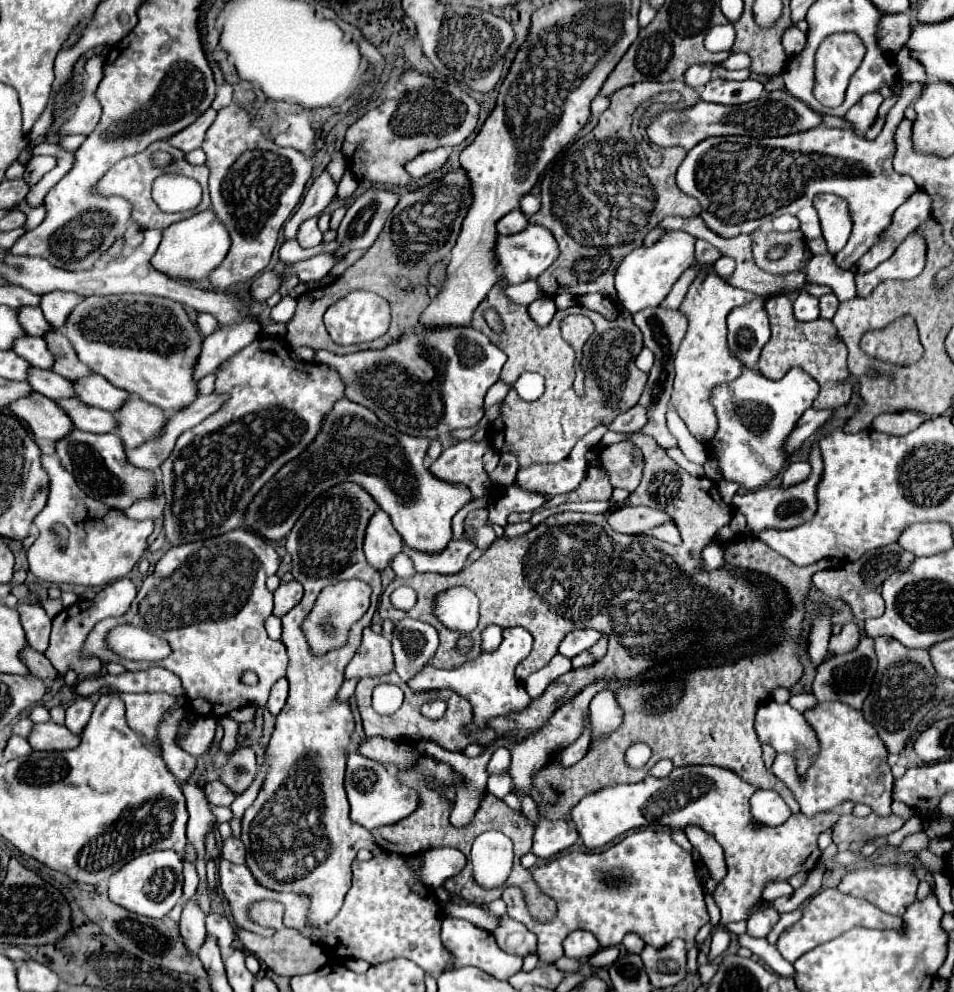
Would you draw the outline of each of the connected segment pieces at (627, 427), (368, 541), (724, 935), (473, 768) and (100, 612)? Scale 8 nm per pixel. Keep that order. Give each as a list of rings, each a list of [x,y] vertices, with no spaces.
[[[635,405],[627,409],[625,413],[617,415],[617,419],[609,425],[609,431],[621,431],[621,433],[631,433],[631,431],[641,431],[647,425],[647,411],[641,405]]]
[[[381,509],[369,521],[363,549],[367,563],[379,573],[385,571],[391,565],[391,559],[403,549],[401,535],[397,535],[395,527],[391,525],[391,519]]]
[[[718,928],[711,935],[710,952],[708,960],[711,963],[715,958],[723,955],[731,943],[731,935],[724,928]]]
[[[415,743],[415,747],[421,751],[421,755],[439,759],[447,763],[453,771],[457,771],[461,781],[457,783],[457,789],[455,789],[457,799],[455,799],[455,807],[449,819],[455,827],[469,825],[479,807],[481,795],[485,793],[485,787],[487,787],[489,775],[485,775],[485,763],[489,761],[489,757],[481,755],[475,759],[469,759],[463,753],[445,751],[443,747],[437,747],[435,743]]]
[[[123,577],[123,579],[117,579],[113,583],[109,583],[105,589],[101,589],[93,599],[89,601],[81,601],[79,605],[75,605],[73,609],[67,607],[63,609],[55,619],[53,619],[53,631],[51,631],[51,645],[47,647],[45,651],[45,657],[53,663],[53,667],[65,675],[69,669],[75,671],[77,675],[83,675],[83,677],[89,677],[89,675],[95,675],[101,671],[101,661],[83,661],[81,655],[79,655],[79,649],[83,647],[83,641],[85,641],[85,635],[89,635],[89,631],[93,629],[93,625],[105,617],[121,617],[131,601],[135,599],[137,595],[137,589],[135,589],[135,583],[129,579],[129,577]]]

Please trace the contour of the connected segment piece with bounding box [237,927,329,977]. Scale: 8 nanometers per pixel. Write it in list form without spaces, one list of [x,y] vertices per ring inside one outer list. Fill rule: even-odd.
[[[283,927],[283,931],[279,929],[273,937],[261,937],[255,933],[249,933],[245,929],[237,929],[239,939],[243,943],[243,947],[253,953],[259,961],[263,961],[273,973],[277,975],[301,975],[301,973],[309,973],[309,971],[317,971],[321,969],[325,963],[329,963],[329,955],[323,951],[323,947],[319,947],[317,943],[313,943],[311,939],[305,939],[303,935],[297,935],[297,931],[289,931]]]

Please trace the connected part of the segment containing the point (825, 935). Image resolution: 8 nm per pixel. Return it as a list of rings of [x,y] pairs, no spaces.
[[[823,889],[819,891],[805,907],[803,907],[803,917],[791,925],[789,929],[785,929],[781,933],[781,937],[777,939],[775,947],[779,949],[779,953],[783,955],[783,959],[787,959],[789,963],[795,963],[801,955],[805,955],[807,951],[815,949],[817,945],[823,945],[835,937],[839,937],[841,933],[853,929],[853,927],[867,927],[867,929],[895,929],[901,931],[901,927],[905,929],[903,917],[895,917],[895,915],[885,915],[881,909],[873,907],[873,903],[865,901],[865,899],[857,899],[853,895],[845,895],[837,889]]]

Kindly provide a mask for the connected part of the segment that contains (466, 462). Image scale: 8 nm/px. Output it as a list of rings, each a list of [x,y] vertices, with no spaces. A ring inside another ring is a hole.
[[[469,439],[469,441],[459,441],[459,443],[455,443],[455,445],[443,449],[443,453],[439,455],[439,459],[431,463],[429,471],[431,471],[437,479],[443,479],[443,481],[447,481],[447,483],[465,485],[465,487],[471,491],[473,499],[475,499],[475,497],[483,497],[483,495],[491,489],[491,479],[489,479],[489,475],[485,473],[483,461],[481,461],[483,455],[485,455],[489,449],[491,449],[489,441],[473,441],[473,439]]]

